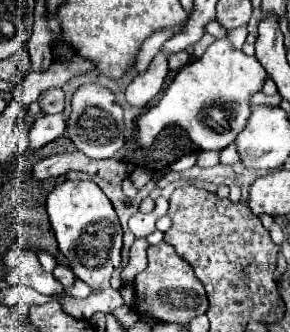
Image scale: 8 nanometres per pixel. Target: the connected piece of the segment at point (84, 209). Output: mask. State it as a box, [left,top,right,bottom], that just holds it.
[46,180,122,292]

